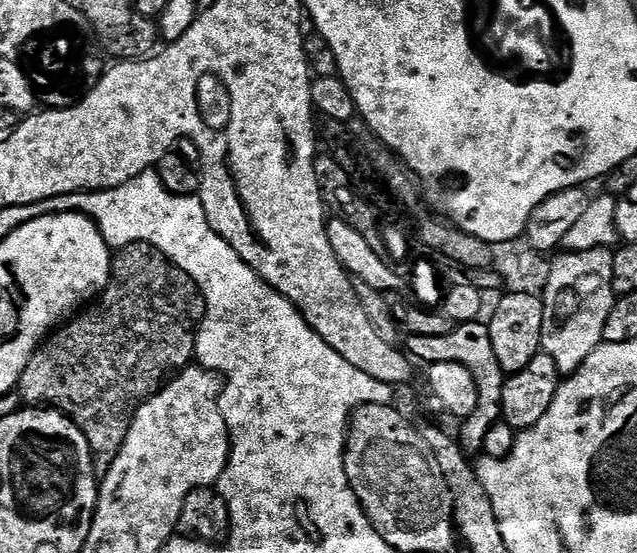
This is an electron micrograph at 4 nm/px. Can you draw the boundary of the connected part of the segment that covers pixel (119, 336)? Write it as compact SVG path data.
M138 241L132 245L126 245L125 248L118 250L118 252L112 256L111 281L107 284L106 289L99 294L97 300L94 303L88 304L78 315L72 316L62 327L56 328L54 332L44 340L43 344L35 350L35 353L29 359L29 363L25 367L25 371L21 375L21 379L17 386L17 392L28 406L50 407L64 413L66 417L79 428L81 435L85 435L85 439L91 448L91 458L95 464L96 474L102 475L107 473L109 467L113 467L117 455L121 455L121 447L129 435L129 427L131 426L131 420L135 417L135 412L137 412L143 403L149 400L153 394L159 392L168 374L174 375L178 373L180 369L186 369L192 364L195 355L195 340L199 334L199 325L203 322L203 317L206 313L207 304L205 303L203 293L200 291L198 283L196 283L188 273L181 271L181 267L177 267L166 255L161 251L157 251L157 247L153 247L149 243Z

